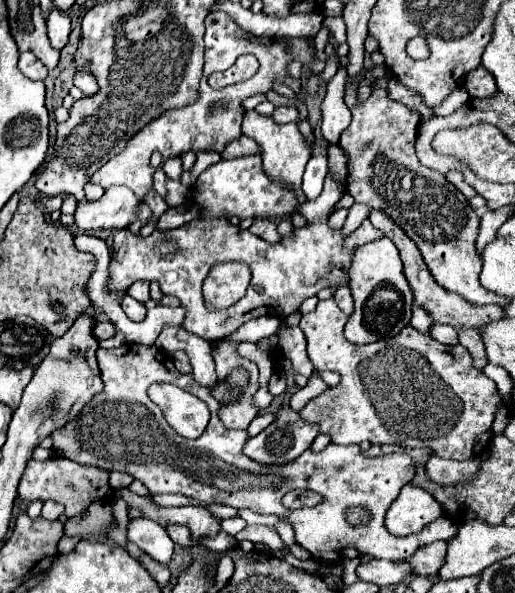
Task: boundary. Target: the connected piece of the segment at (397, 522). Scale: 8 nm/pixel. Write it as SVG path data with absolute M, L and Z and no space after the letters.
M407 484L391 502L385 516L385 528L395 536L409 536L437 520L441 514L441 504L431 494Z

